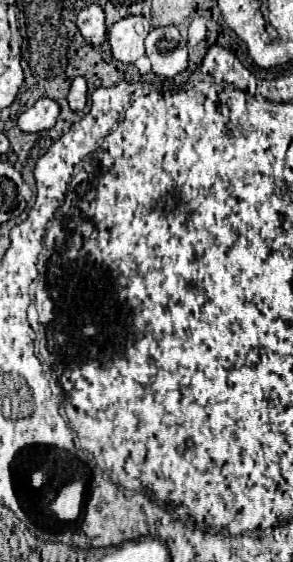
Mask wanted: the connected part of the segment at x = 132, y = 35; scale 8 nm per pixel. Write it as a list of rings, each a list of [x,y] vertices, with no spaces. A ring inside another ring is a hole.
[[[128,16],[118,20],[108,32],[108,42],[114,58],[122,64],[132,64],[144,56],[144,40],[148,32],[150,22],[144,16]]]

